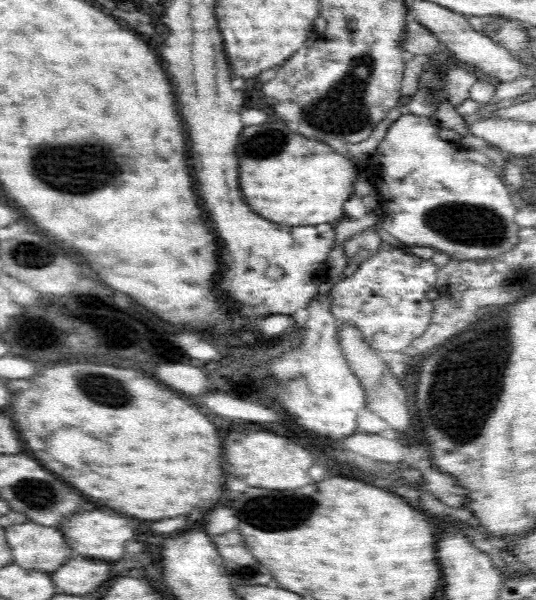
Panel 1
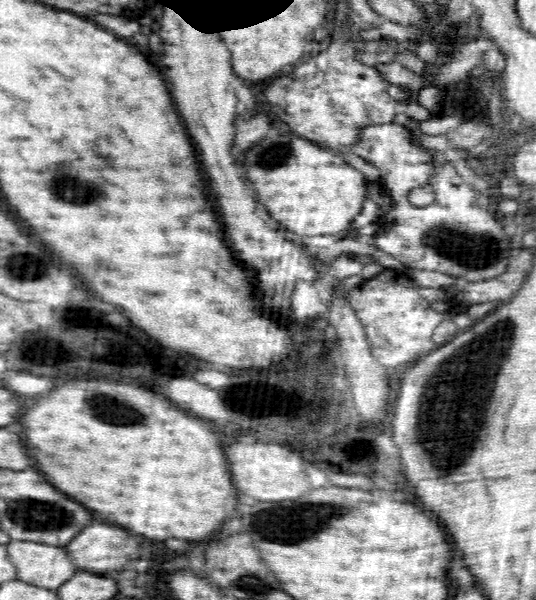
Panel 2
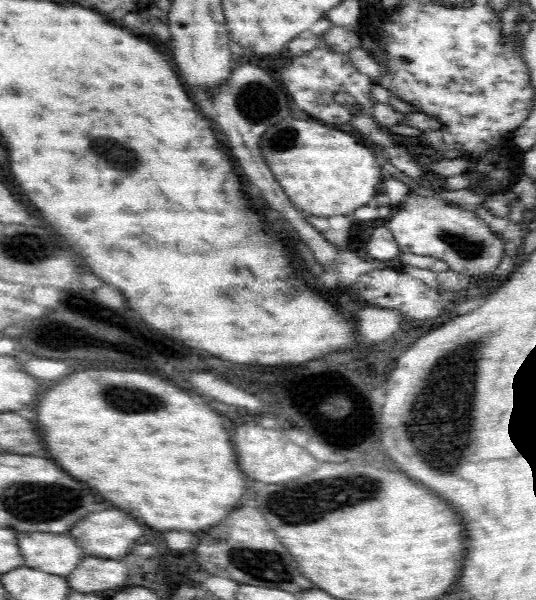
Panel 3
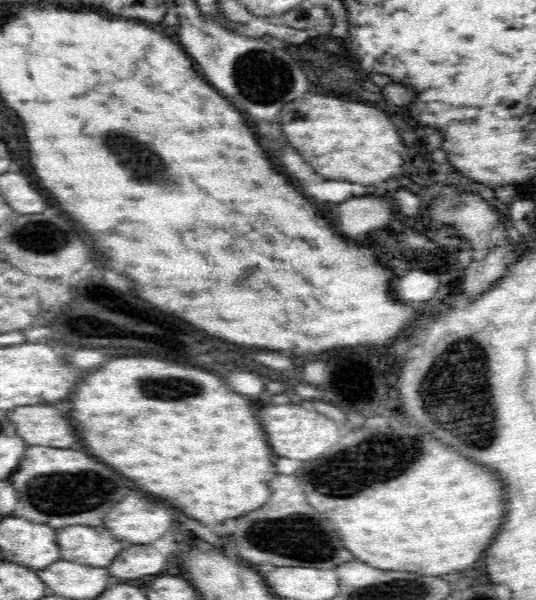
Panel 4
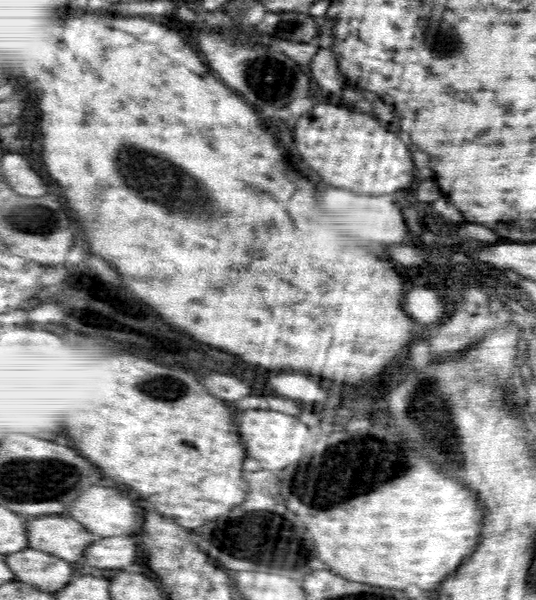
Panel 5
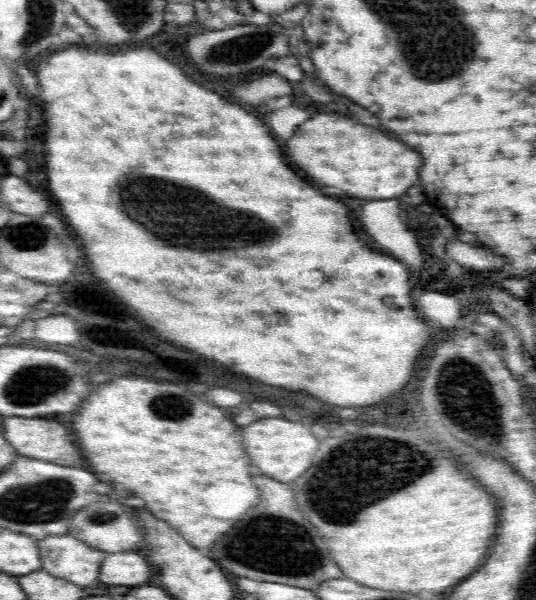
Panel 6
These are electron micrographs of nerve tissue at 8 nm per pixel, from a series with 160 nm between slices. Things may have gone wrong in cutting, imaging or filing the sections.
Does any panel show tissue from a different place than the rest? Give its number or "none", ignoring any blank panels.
none

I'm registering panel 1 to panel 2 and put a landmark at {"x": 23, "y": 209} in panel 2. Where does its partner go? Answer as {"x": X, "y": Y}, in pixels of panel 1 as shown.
{"x": 25, "y": 194}

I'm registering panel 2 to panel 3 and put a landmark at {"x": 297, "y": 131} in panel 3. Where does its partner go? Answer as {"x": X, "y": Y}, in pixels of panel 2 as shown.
{"x": 295, "y": 146}

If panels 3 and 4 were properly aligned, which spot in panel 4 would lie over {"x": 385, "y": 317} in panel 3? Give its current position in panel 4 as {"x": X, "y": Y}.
{"x": 402, "y": 290}

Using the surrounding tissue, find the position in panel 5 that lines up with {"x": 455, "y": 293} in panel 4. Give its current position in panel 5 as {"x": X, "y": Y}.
{"x": 440, "y": 316}

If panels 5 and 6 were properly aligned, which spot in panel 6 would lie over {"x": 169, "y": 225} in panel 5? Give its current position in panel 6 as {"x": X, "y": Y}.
{"x": 164, "y": 241}

